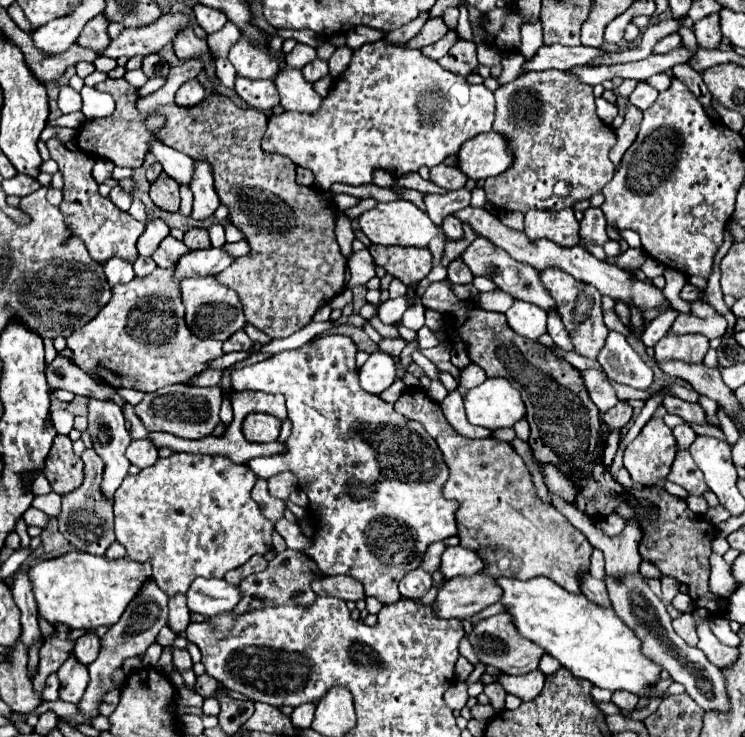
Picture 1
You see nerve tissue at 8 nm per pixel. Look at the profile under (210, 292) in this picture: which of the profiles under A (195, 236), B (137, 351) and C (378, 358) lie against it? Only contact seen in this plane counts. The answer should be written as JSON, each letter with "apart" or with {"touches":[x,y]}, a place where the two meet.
{"A":"apart","B":{"touches":[187,324]},"C":"apart"}

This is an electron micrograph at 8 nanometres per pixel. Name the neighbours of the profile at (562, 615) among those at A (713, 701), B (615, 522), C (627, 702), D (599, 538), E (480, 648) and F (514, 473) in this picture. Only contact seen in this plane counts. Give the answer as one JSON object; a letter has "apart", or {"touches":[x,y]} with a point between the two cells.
{"A":{"touches":[638,637]},"B":"apart","C":{"touches":[627,691]},"D":"apart","E":{"touches":[523,635]},"F":{"touches":[539,576]}}

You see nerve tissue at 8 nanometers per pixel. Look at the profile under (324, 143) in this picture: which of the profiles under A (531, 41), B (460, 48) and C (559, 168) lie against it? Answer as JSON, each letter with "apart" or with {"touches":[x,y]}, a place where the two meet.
{"A":"apart","B":{"touches":[449,70]},"C":{"touches":[494,110]}}

